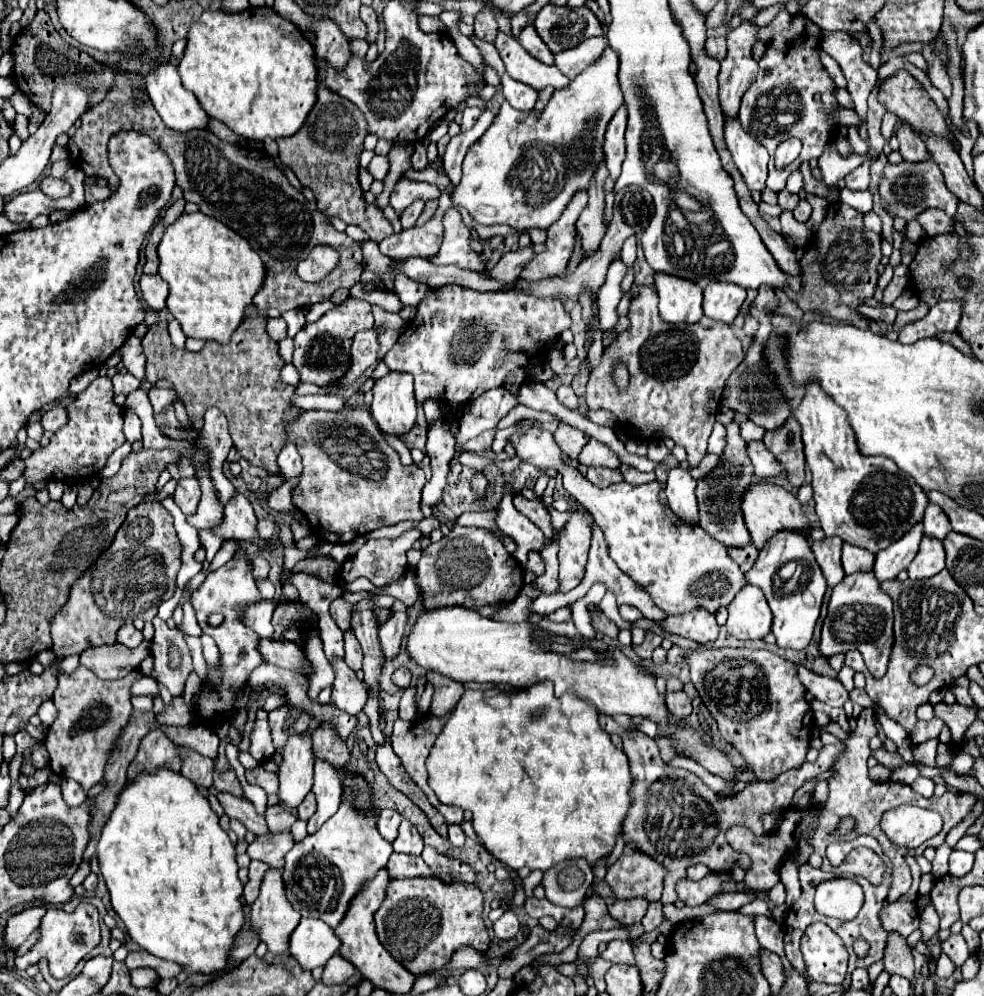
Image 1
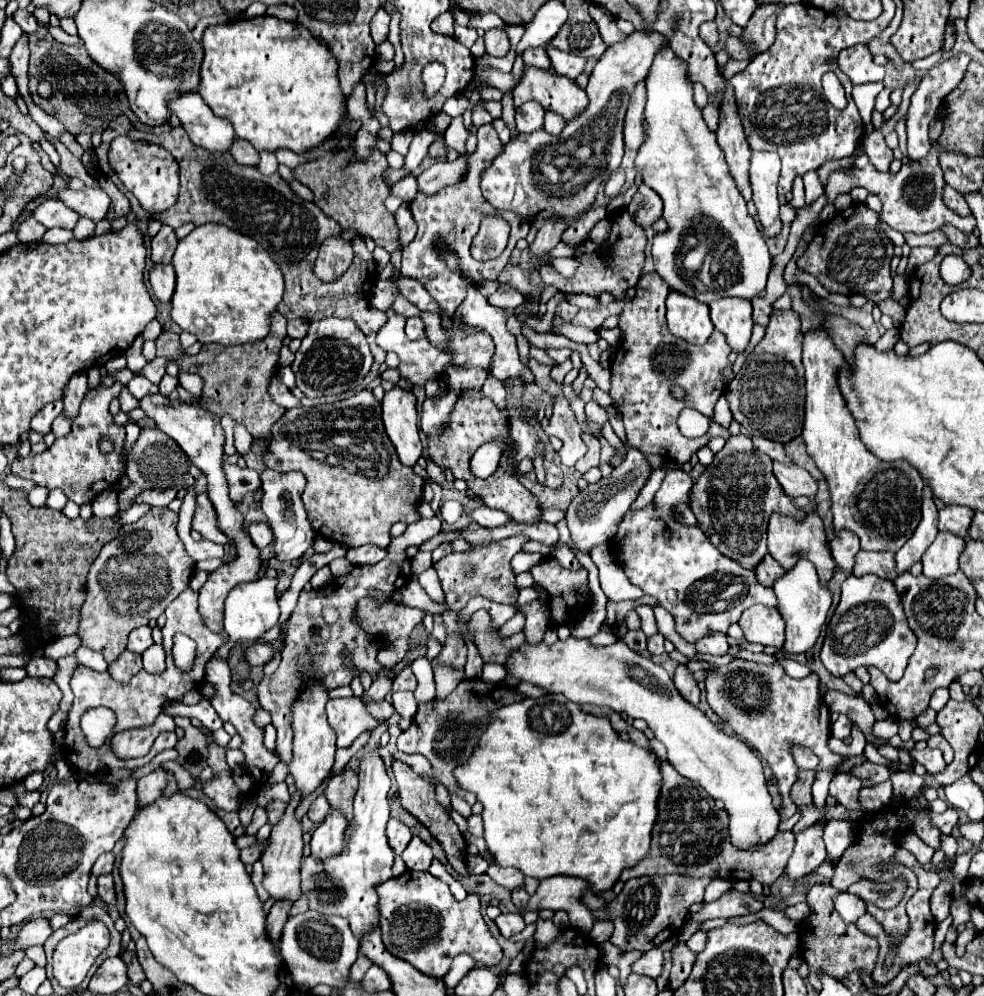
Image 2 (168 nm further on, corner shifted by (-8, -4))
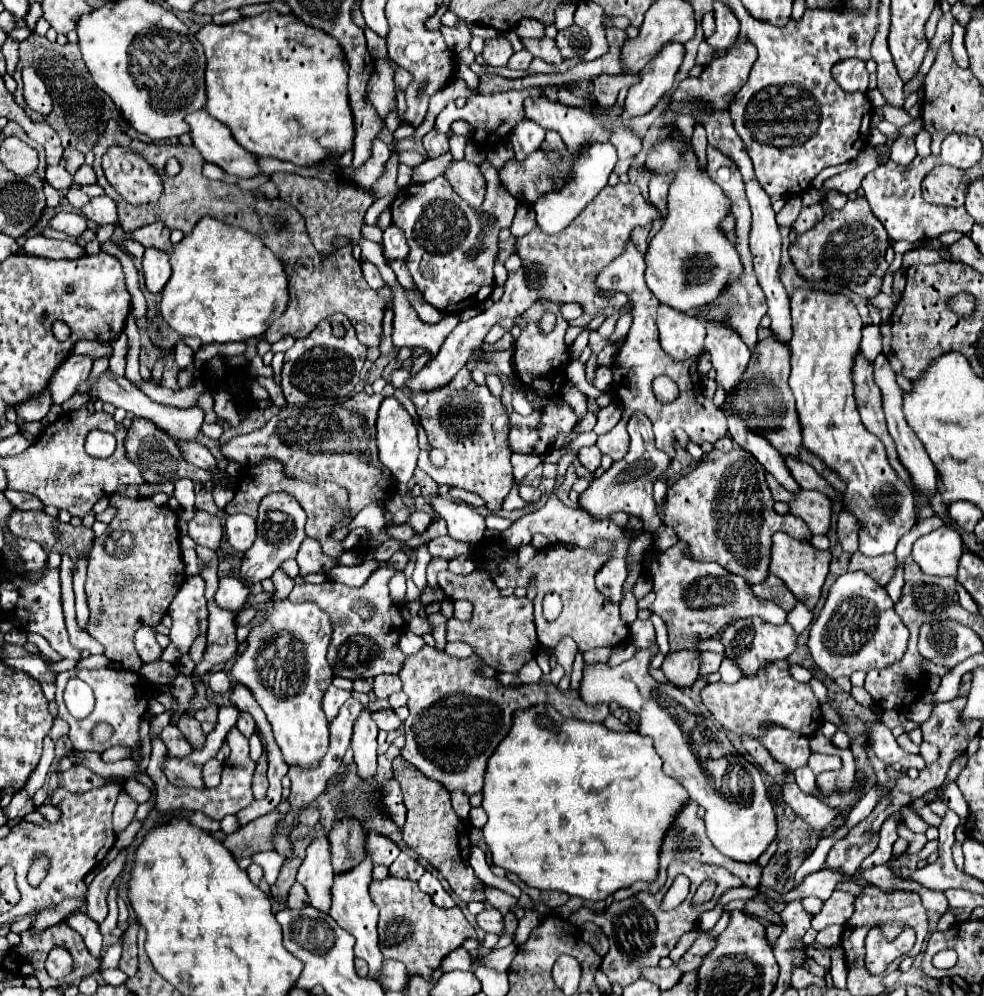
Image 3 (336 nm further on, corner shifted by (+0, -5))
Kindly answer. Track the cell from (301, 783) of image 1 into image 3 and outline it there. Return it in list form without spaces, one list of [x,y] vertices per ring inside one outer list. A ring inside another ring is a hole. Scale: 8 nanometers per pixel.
[[[272,596],[270,602],[272,602],[272,610],[266,614],[262,622],[256,622],[250,628],[250,634],[246,638],[248,642],[246,652],[236,658],[230,670],[230,676],[236,682],[244,684],[252,692],[260,708],[264,710],[272,726],[274,740],[280,746],[286,764],[314,768],[322,760],[324,752],[328,750],[328,720],[322,710],[322,696],[334,680],[332,666],[326,660],[326,650],[332,636],[332,622],[330,622],[330,616],[312,602],[292,604],[288,598],[278,600],[276,596]]]

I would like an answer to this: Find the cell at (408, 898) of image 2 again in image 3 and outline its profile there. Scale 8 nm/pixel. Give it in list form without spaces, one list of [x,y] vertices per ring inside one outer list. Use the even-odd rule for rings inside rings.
[[[400,878],[372,880],[370,898],[380,908],[378,934],[384,958],[404,962],[408,972],[424,980],[430,980],[432,972],[440,966],[446,954],[462,946],[466,938],[476,938],[474,926],[464,918],[458,906],[448,910],[438,908],[432,902],[432,898],[420,892],[418,884],[412,880],[400,880]]]

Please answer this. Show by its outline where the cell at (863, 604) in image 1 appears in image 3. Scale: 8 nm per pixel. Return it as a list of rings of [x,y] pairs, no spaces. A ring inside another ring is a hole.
[[[846,572],[830,588],[826,604],[810,630],[810,652],[816,666],[832,680],[856,670],[886,668],[906,652],[908,628],[894,612],[888,592],[864,572]]]

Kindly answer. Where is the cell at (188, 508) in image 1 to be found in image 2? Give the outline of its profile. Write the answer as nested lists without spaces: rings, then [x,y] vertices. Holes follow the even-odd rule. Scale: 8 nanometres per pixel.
[[[206,493],[196,495],[196,513],[192,519],[192,529],[200,531],[208,541],[214,541],[220,545],[228,543],[228,537],[222,535],[222,531],[216,527],[216,513]]]

